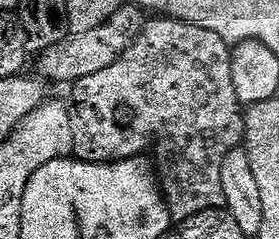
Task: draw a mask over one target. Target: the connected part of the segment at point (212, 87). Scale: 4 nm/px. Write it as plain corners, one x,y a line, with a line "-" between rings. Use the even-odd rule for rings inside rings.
149,19
142,23
141,32
133,39
129,49
114,64
107,66
107,70
99,70
99,74
91,74
91,78
83,78
72,85
73,104
71,103
69,113
71,114
73,156
88,164
116,164
119,160
144,157
145,151
153,148
151,160
155,165
155,175
161,185
161,194
165,197
165,205
169,207
170,217
174,221
184,222
204,212
224,209
223,182
219,178
219,170
223,166
223,158
227,158
227,154
231,154
231,150
242,147
245,139
245,114
239,98
235,98
233,53
230,45
225,44
223,38
219,38
219,34
211,34
211,30
203,30
203,26
191,26
182,20

